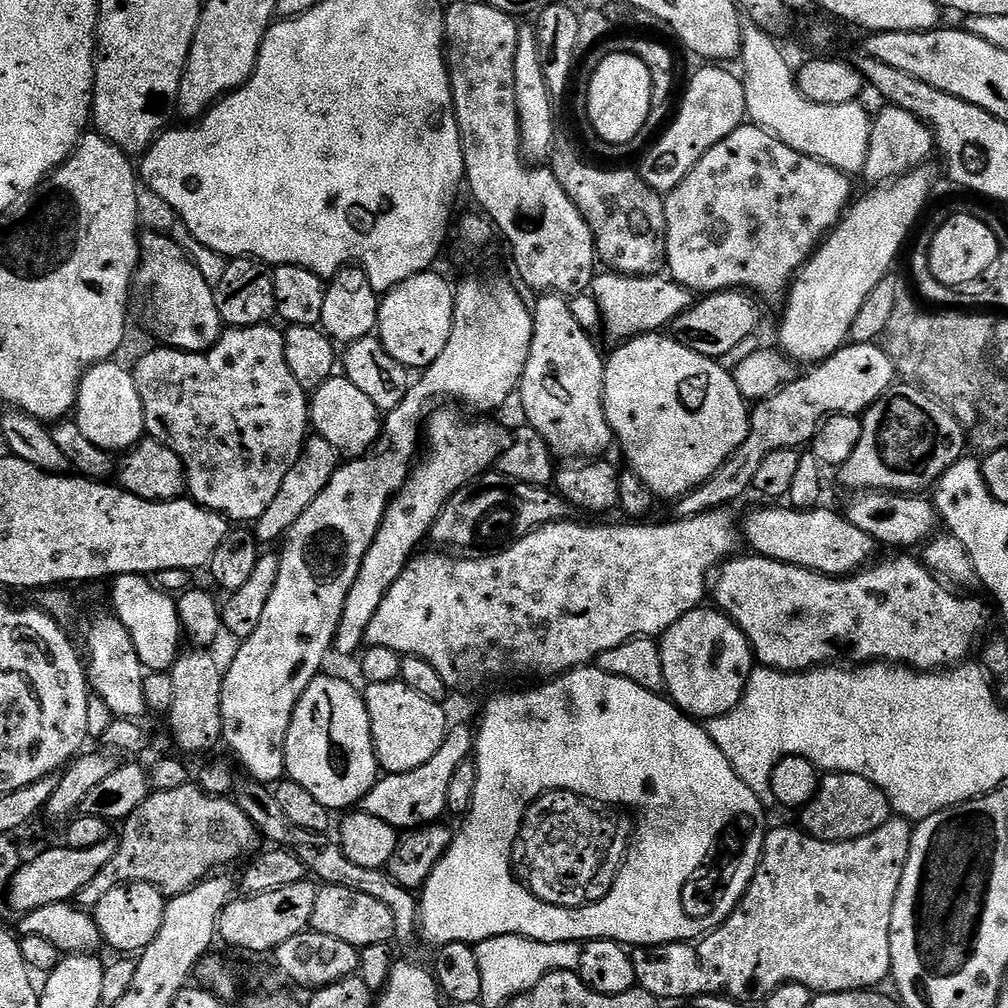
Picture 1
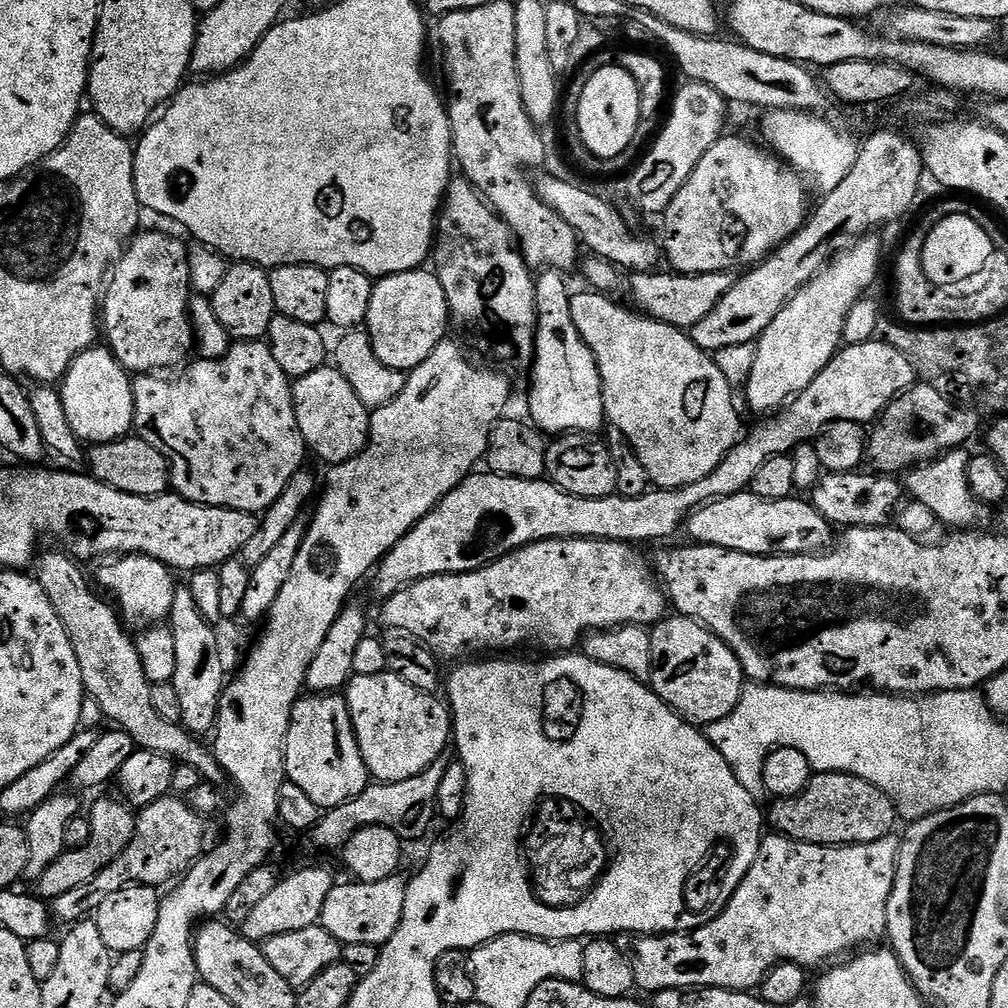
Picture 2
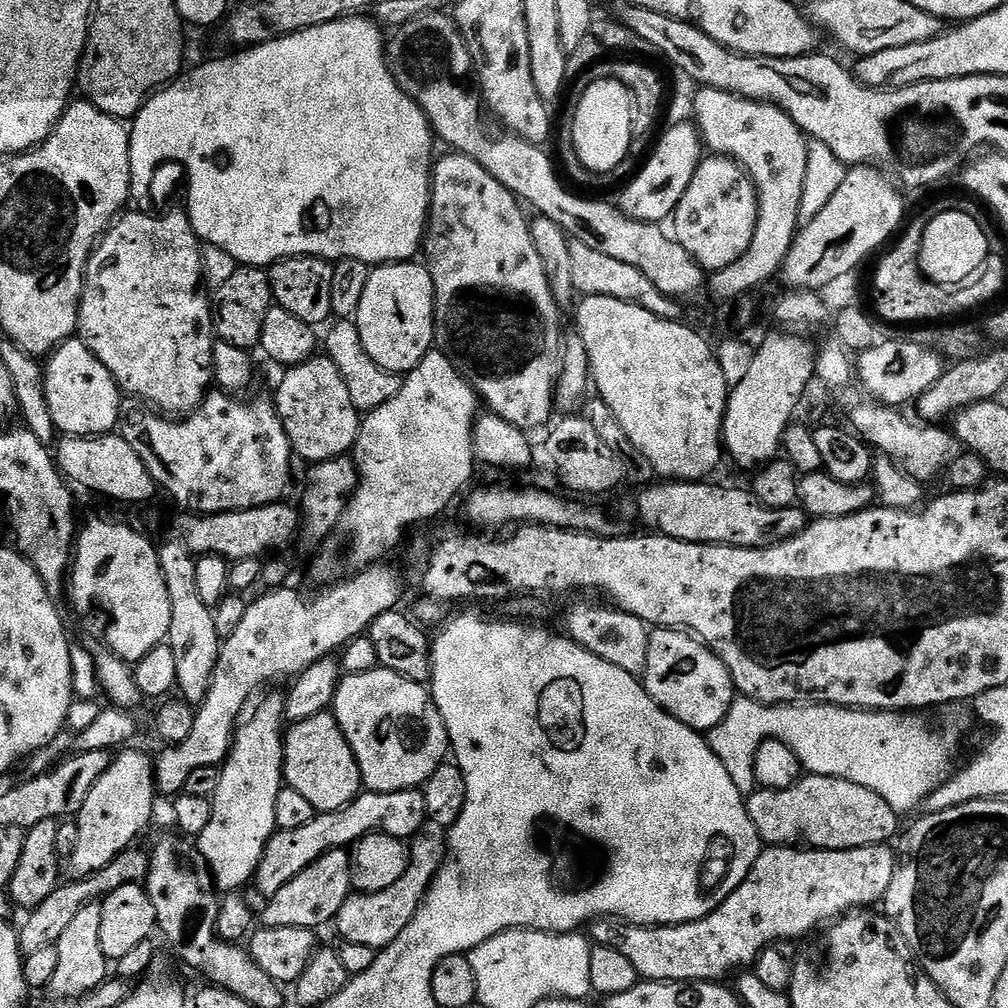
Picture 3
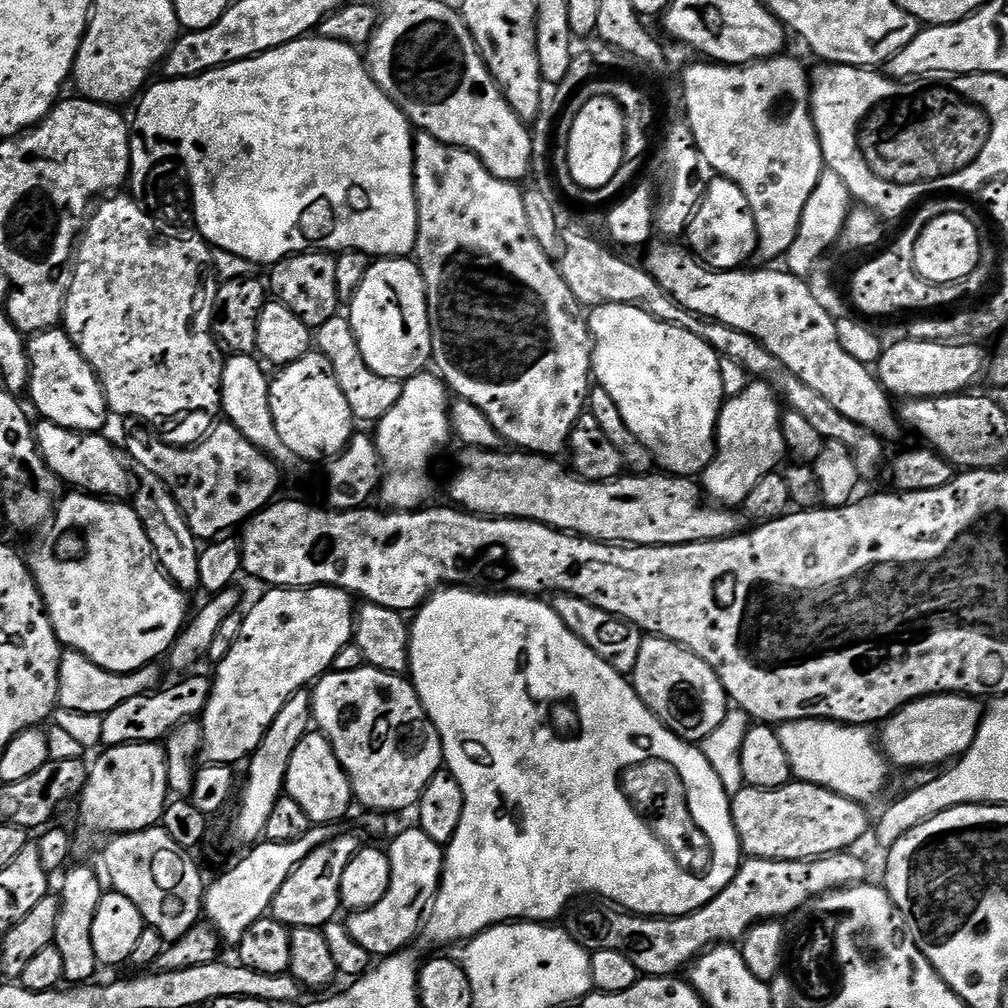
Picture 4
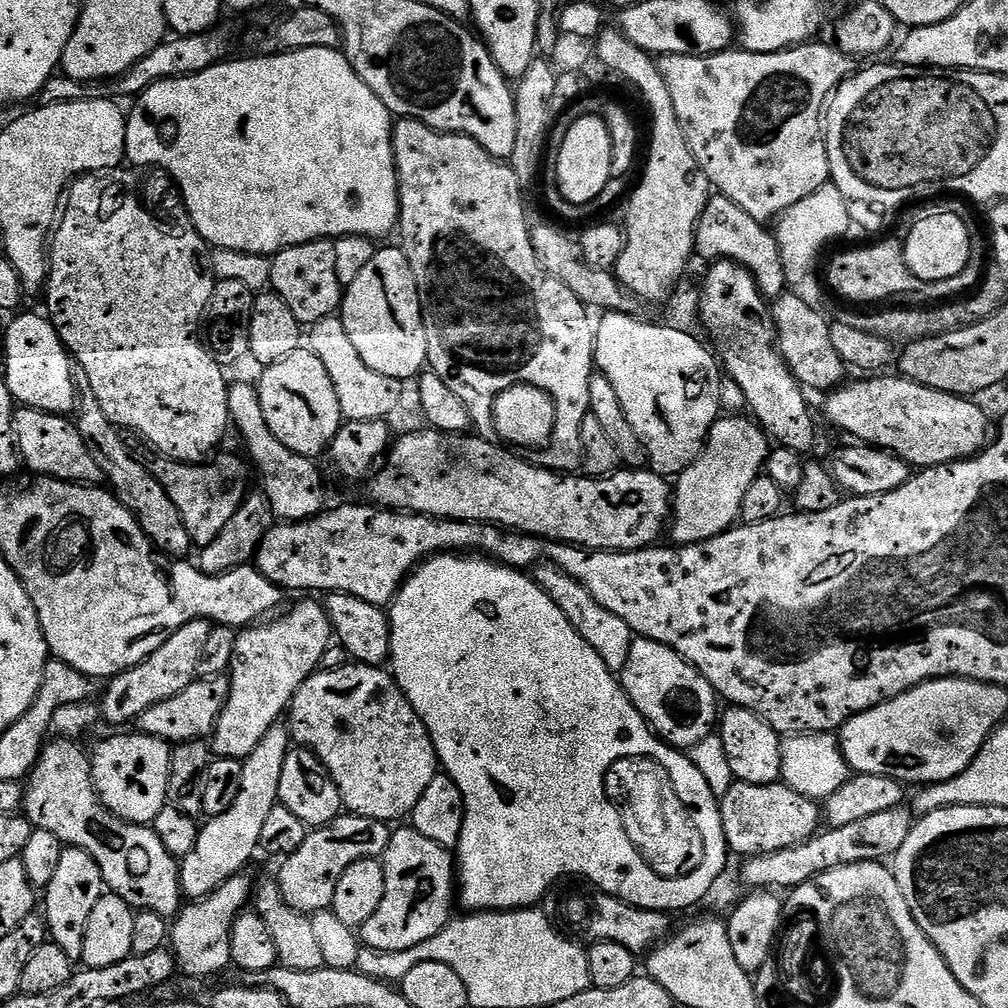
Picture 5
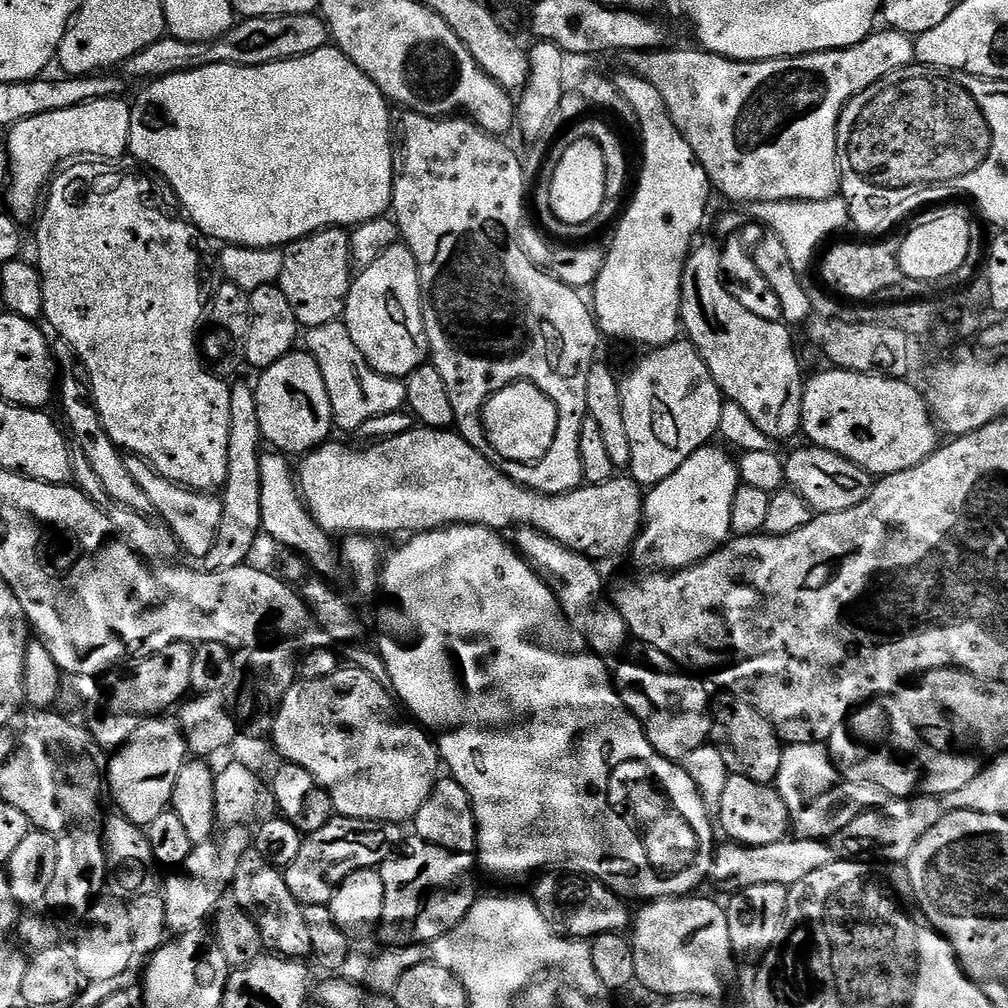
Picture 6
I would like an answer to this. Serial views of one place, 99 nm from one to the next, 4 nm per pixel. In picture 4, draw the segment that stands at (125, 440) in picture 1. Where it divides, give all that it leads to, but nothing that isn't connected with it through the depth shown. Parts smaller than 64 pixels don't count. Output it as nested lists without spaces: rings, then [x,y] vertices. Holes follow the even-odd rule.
[[[59,327],[47,332],[37,332],[27,341],[28,358],[32,376],[28,379],[27,395],[32,396],[31,407],[41,413],[43,419],[75,432],[96,434],[110,417],[110,409],[104,397],[104,388],[95,370],[77,350],[68,333]]]

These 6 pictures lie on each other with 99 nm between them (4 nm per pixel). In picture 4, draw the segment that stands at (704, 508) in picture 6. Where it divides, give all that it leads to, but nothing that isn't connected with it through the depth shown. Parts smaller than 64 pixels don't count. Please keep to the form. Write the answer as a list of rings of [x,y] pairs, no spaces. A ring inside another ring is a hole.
[[[753,379],[742,394],[725,399],[716,423],[716,453],[702,473],[702,488],[709,501],[720,506],[743,505],[750,490],[781,467],[780,459],[786,456],[781,419],[777,389],[763,379]]]

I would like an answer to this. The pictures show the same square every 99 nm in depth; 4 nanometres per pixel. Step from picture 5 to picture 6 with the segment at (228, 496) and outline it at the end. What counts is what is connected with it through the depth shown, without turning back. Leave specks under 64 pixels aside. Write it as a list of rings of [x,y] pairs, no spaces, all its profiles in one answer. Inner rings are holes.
[[[138,456],[127,457],[130,474],[143,486],[152,503],[158,509],[159,515],[178,530],[178,539],[183,555],[193,556],[196,562],[203,562],[206,554],[214,550],[214,538],[218,534],[218,526],[222,526],[222,514],[224,513],[224,502],[219,495],[211,492],[195,492],[192,488],[184,488],[165,476],[160,476],[147,460]]]

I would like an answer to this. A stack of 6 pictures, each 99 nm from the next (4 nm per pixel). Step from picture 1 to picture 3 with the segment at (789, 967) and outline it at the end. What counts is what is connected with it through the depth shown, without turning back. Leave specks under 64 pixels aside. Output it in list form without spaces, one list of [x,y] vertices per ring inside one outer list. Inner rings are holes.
[[[888,844],[829,852],[805,850],[800,846],[768,846],[761,851],[748,877],[712,913],[701,920],[671,926],[645,926],[629,924],[619,918],[597,918],[590,924],[590,940],[593,945],[610,946],[618,950],[618,954],[624,955],[634,965],[637,977],[645,980],[720,982],[728,978],[724,976],[731,972],[739,973],[744,968],[743,964],[755,965],[760,953],[777,942],[792,942],[788,940],[795,936],[807,937],[811,928],[819,929],[825,922],[835,921],[847,912],[879,905],[890,890],[898,859],[897,853],[890,849]]]

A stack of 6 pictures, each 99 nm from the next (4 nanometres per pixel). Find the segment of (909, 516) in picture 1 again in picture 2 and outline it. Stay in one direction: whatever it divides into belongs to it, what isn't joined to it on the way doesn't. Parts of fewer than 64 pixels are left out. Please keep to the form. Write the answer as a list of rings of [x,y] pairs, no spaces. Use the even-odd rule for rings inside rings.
[[[864,471],[829,472],[821,475],[819,482],[812,487],[810,503],[816,507],[818,514],[822,514],[822,518],[828,520],[829,524],[833,526],[841,524],[841,529],[847,530],[850,528],[882,528],[893,523],[902,504],[902,499],[900,500],[901,481],[888,474],[873,474],[871,471],[868,471],[869,473]]]

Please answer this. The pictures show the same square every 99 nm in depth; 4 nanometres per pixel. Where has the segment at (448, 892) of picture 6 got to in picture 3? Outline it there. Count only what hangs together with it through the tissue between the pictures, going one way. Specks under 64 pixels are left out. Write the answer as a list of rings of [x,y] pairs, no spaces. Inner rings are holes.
[[[421,834],[411,841],[406,874],[402,874],[402,878],[398,878],[398,882],[390,886],[390,890],[349,895],[334,921],[334,928],[340,931],[341,941],[358,942],[361,946],[379,950],[388,947],[394,942],[394,938],[398,938],[398,934],[402,934],[402,930],[406,930],[446,855],[445,841],[441,837],[439,840],[436,836],[428,835]]]

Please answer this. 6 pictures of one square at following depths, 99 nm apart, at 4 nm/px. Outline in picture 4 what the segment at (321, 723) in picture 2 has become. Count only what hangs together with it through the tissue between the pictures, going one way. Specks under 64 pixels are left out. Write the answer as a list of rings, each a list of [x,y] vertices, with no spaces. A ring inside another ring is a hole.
[[[319,730],[308,731],[302,738],[302,742],[298,742],[294,755],[290,757],[290,770],[286,770],[284,791],[287,796],[294,798],[294,802],[298,802],[298,806],[302,806],[306,818],[310,818],[313,826],[335,825],[335,820],[342,819],[351,810],[352,804],[354,805],[350,778],[346,774],[346,770],[342,770],[342,762],[338,762],[338,754],[334,752],[334,746]]]

